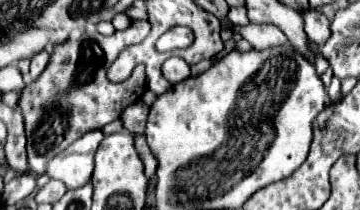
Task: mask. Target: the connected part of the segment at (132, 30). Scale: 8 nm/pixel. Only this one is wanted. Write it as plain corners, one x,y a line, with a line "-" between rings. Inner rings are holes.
135,20
127,30
115,32
111,36
83,32
79,38
65,40
53,48
47,68
35,82
21,90
17,104
25,118
29,166
35,174
43,174
47,162
63,152
81,134
95,128
101,130
105,124
119,118
129,104
141,100
143,92
147,90
145,68
135,68
133,74
121,84
109,82
105,72
127,44
143,42
149,30
151,26
147,20

